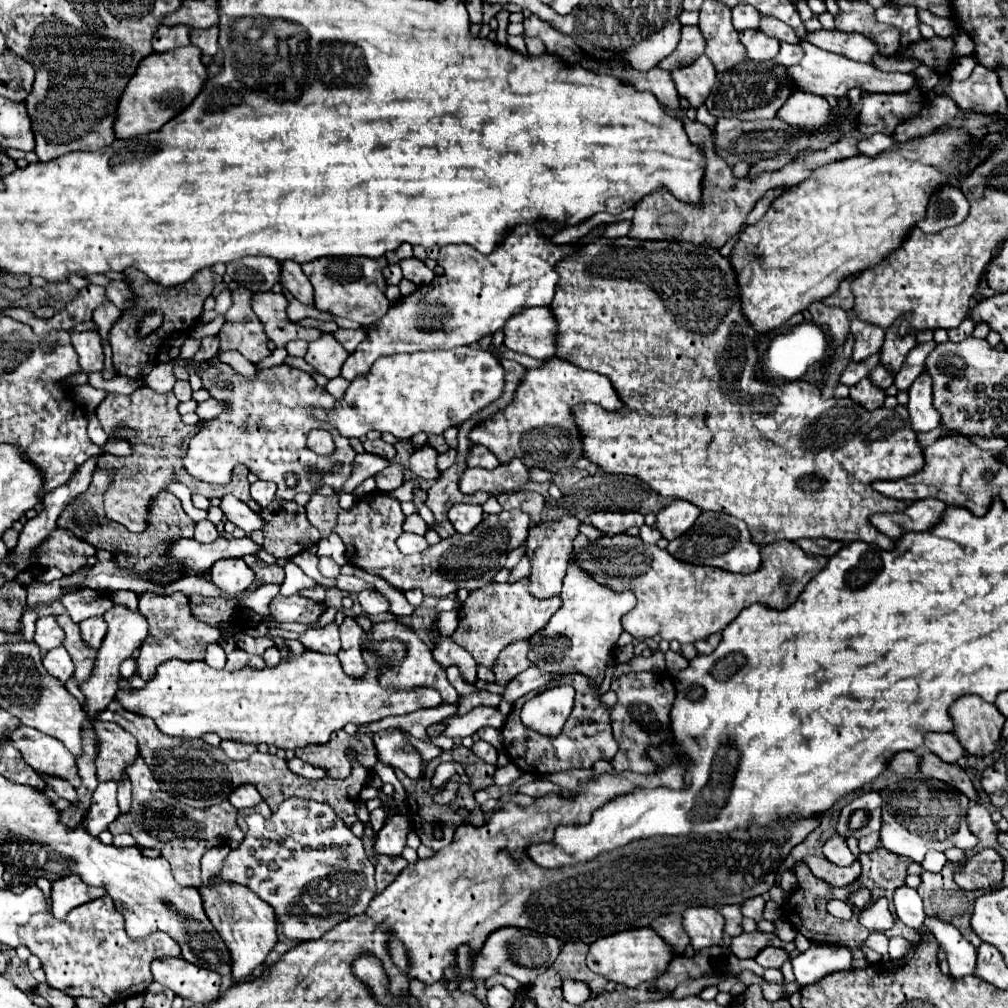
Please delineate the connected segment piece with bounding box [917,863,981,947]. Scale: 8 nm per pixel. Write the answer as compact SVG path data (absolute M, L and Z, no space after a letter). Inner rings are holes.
M947 863L941 873L923 873L917 893L925 903L925 915L955 925L973 947L981 945L979 935L971 929L969 917L975 903L973 891L963 891L953 881L955 863Z

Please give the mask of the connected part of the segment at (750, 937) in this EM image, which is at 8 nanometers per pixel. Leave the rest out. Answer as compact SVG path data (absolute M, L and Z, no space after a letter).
M753 931L753 933L741 933L733 937L731 951L741 957L741 959L753 959L761 949L765 947L783 947L787 951L793 949L793 943L783 943L775 933L763 933L763 931Z

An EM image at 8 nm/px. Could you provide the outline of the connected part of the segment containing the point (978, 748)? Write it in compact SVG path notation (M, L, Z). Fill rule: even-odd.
M967 695L949 707L949 715L955 719L957 739L969 755L987 757L997 749L1005 717L993 703Z

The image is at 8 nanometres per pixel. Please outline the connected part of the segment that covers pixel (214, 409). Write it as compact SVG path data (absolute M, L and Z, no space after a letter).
M209 399L205 403L199 403L197 407L197 415L201 419L215 419L219 413L223 413L225 409L229 409L229 405L225 401L215 401L215 399Z

